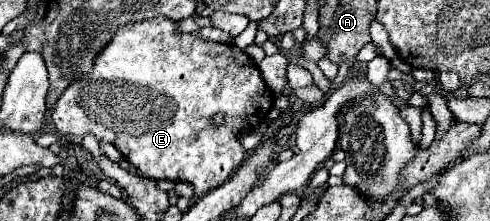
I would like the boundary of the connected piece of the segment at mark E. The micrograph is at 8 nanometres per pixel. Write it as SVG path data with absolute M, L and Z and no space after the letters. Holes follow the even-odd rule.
M153 17L119 29L113 41L95 59L93 71L75 81L55 103L53 123L61 135L81 139L93 133L101 141L115 145L121 155L137 165L145 177L185 181L193 185L195 199L223 185L247 159L239 135L261 125L273 107L273 95L261 79L253 59L235 45L205 41L199 35L177 33L167 17ZM213 115L223 115L223 125L213 123Z

